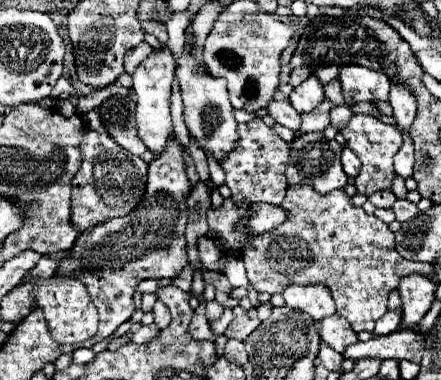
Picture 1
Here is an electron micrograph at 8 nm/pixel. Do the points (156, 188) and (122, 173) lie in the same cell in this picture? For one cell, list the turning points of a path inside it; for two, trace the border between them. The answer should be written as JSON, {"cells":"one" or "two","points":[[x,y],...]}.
{"cells":"two","points":[[79,233],[100,222],[127,216],[136,208],[142,201],[146,189],[148,164]]}

